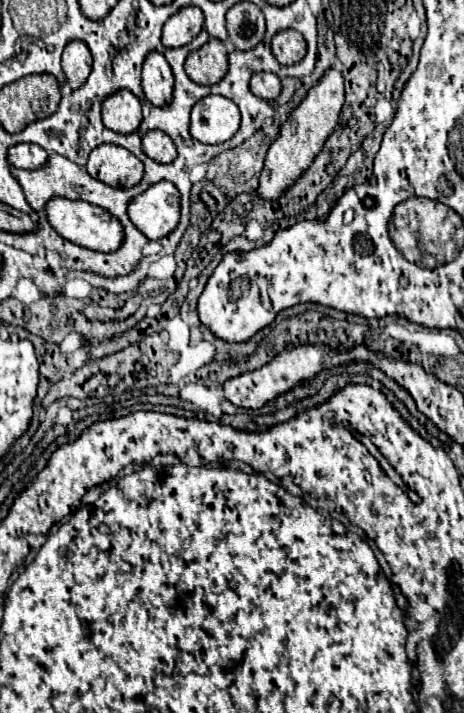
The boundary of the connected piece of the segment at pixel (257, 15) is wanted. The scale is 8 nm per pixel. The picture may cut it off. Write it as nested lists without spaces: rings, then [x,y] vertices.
[[[238,2],[226,14],[226,28],[238,50],[250,50],[264,36],[264,14],[252,2]]]

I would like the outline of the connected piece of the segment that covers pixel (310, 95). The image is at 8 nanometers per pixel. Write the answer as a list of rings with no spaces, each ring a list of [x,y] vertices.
[[[330,66],[322,78],[306,92],[302,102],[292,110],[290,118],[280,126],[278,138],[268,148],[264,168],[260,174],[258,194],[266,200],[278,200],[288,186],[292,186],[298,176],[312,164],[314,156],[322,150],[326,138],[338,124],[338,114],[344,104],[344,78],[336,66]]]

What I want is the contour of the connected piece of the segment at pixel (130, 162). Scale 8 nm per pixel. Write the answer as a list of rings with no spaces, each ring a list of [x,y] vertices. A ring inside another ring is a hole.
[[[100,144],[90,152],[86,170],[92,178],[112,186],[112,188],[130,188],[142,180],[144,166],[142,162],[116,144]]]

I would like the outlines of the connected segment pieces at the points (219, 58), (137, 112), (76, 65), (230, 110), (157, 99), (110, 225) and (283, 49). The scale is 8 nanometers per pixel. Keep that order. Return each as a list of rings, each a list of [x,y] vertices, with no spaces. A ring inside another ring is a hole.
[[[210,38],[204,46],[188,54],[184,70],[196,84],[216,84],[228,70],[228,52],[224,44]]]
[[[128,90],[114,92],[112,96],[106,96],[106,100],[102,102],[102,122],[106,128],[114,132],[130,134],[140,126],[140,120],[142,104]]]
[[[72,40],[66,44],[66,48],[62,52],[62,70],[64,70],[72,90],[80,88],[86,82],[86,78],[92,70],[92,54],[82,40]]]
[[[208,94],[198,100],[190,112],[190,134],[202,144],[222,144],[240,128],[238,106],[224,98]]]
[[[148,52],[142,64],[142,90],[154,106],[164,106],[172,98],[174,74],[162,52]]]
[[[54,196],[46,202],[44,206],[46,210],[46,218],[50,222],[50,226],[66,240],[82,246],[82,248],[90,248],[90,250],[98,250],[98,252],[114,252],[120,248],[122,240],[124,240],[124,232],[120,222],[106,212],[100,206],[94,206],[90,202],[84,200],[68,200],[62,196]]]
[[[296,30],[278,32],[276,36],[272,36],[272,44],[270,46],[272,46],[274,58],[284,66],[296,64],[306,54],[306,40]]]

